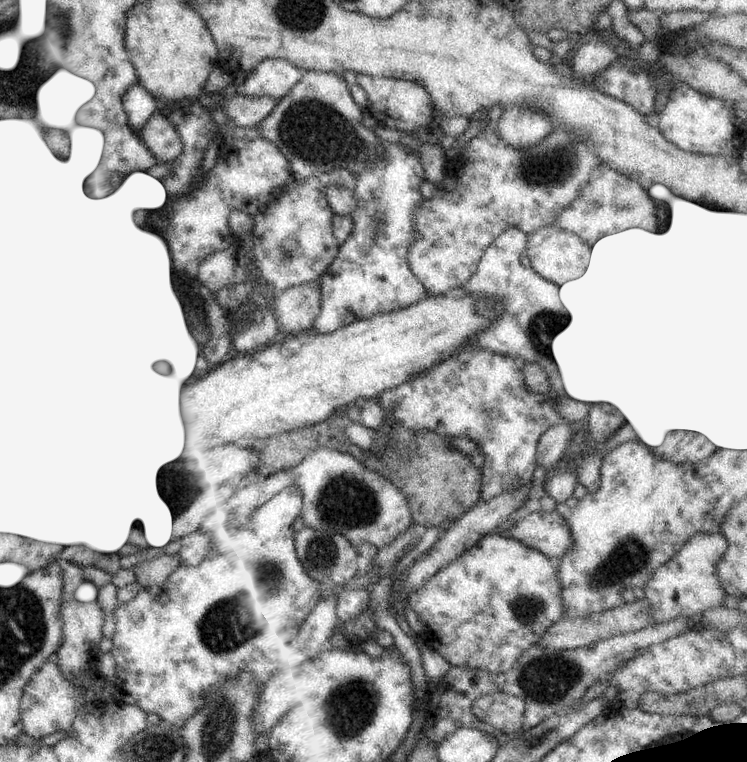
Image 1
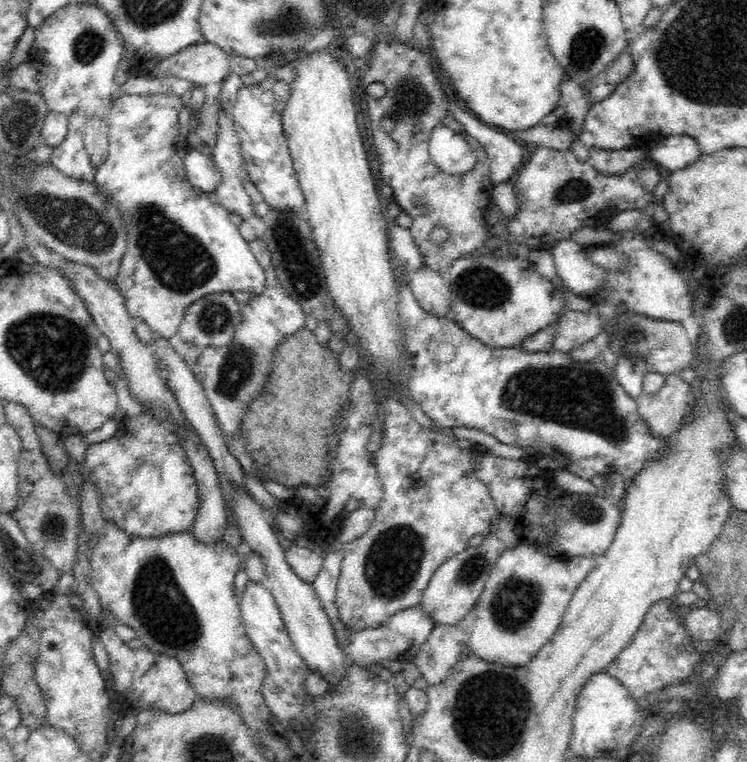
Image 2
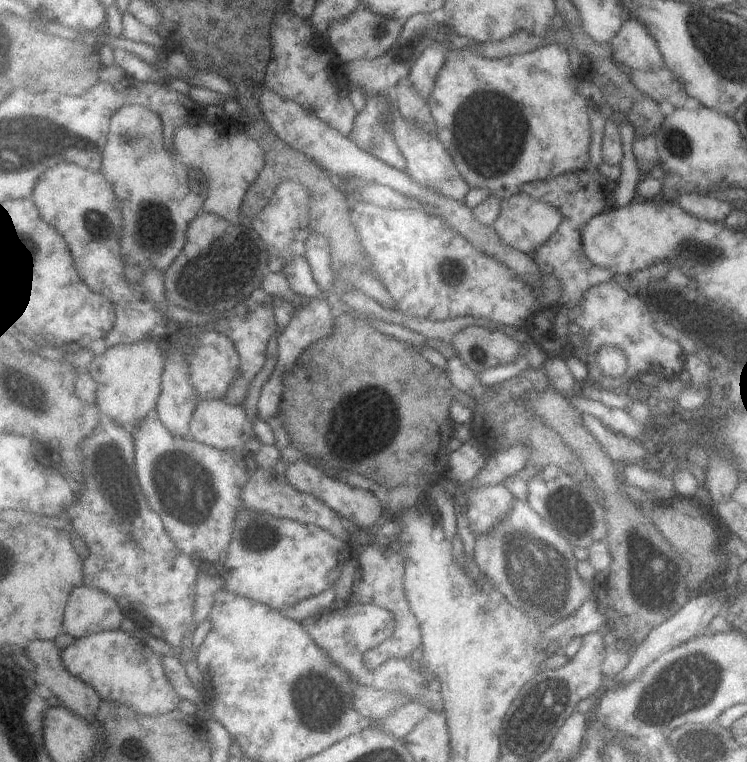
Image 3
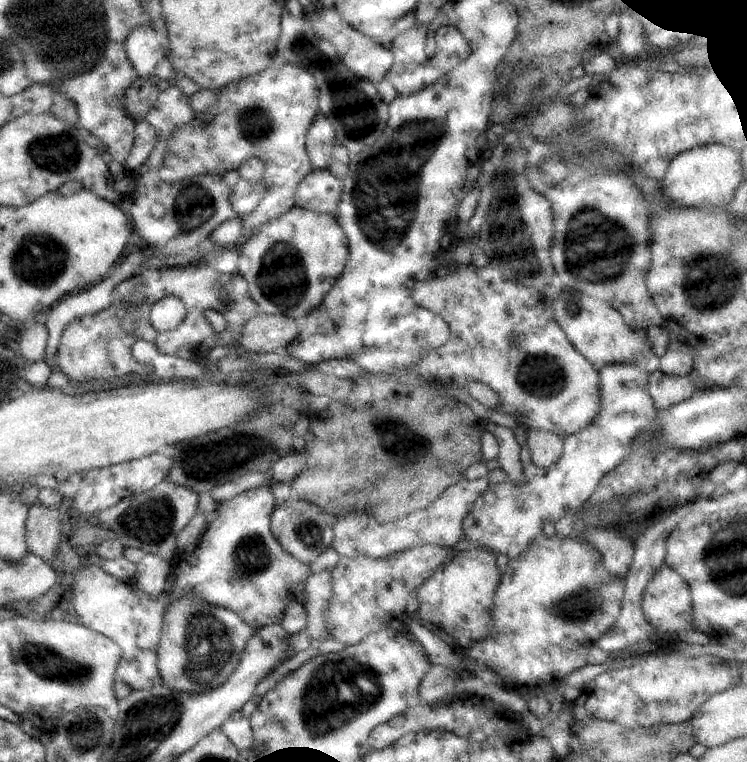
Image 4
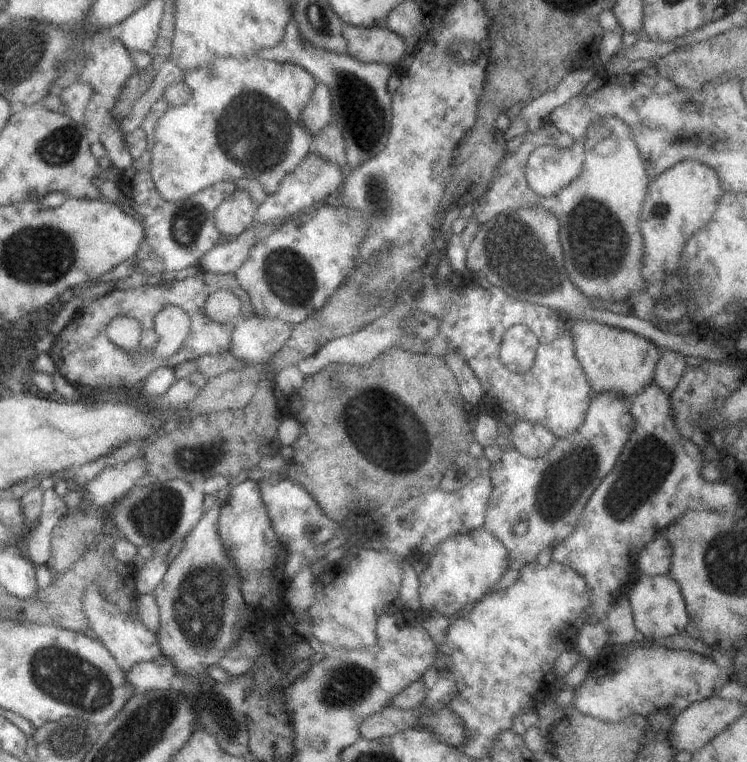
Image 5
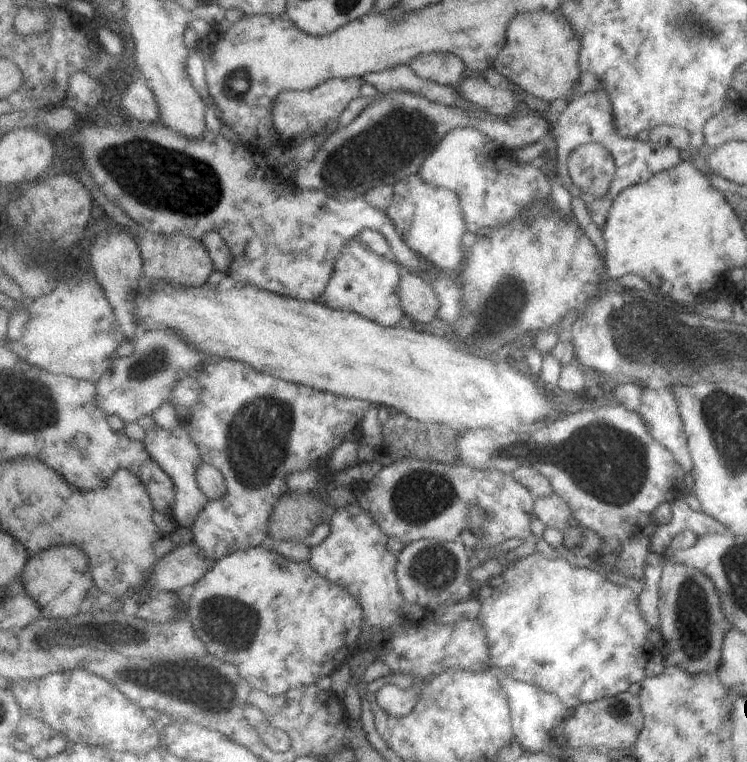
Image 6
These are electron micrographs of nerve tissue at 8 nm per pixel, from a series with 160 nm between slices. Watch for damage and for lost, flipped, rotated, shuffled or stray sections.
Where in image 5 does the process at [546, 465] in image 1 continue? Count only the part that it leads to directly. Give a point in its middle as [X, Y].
[533, 440]

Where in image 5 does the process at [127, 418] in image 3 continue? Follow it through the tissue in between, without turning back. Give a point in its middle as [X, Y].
[614, 361]

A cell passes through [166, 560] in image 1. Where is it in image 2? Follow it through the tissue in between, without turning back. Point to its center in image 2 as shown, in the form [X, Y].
[204, 137]

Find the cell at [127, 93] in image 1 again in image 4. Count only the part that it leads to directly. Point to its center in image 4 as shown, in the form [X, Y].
[142, 45]

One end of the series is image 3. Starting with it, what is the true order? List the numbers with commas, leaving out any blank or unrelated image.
3, 5, 4, 2, 1, 6

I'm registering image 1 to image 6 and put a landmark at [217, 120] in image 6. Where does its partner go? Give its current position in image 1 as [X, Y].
[503, 101]

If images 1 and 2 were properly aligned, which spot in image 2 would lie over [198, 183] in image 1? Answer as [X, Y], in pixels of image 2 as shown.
[574, 218]

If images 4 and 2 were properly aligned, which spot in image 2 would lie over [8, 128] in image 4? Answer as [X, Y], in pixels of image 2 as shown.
[613, 7]

